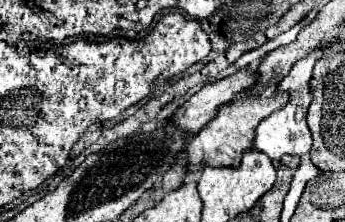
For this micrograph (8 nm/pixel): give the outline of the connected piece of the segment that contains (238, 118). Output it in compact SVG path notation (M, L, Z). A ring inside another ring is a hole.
M273 95L273 97L239 97L227 105L223 105L213 121L207 123L207 127L189 141L187 145L187 157L189 157L189 171L187 175L195 175L203 167L239 167L241 157L245 151L255 147L255 127L259 121L263 121L267 115L279 111L287 103L287 95Z

